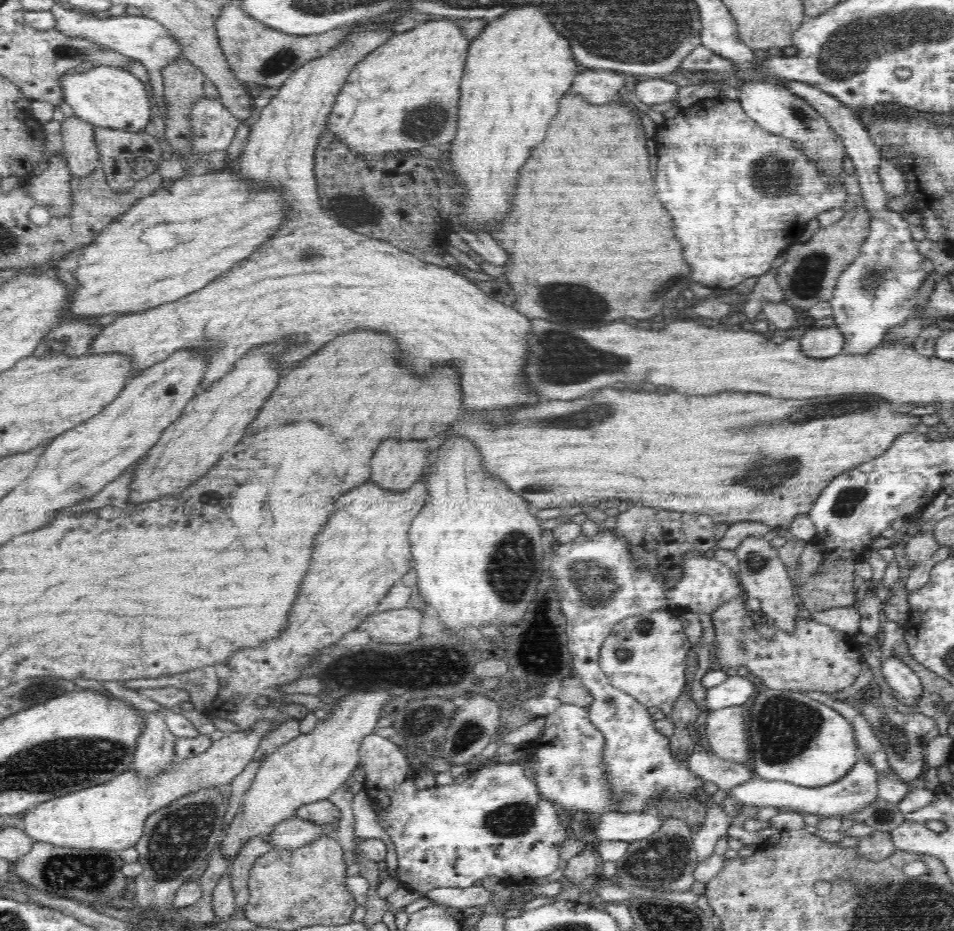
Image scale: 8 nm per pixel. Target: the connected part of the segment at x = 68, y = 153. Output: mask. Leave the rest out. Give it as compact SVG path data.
M76 116L66 118L61 123L63 150L71 176L82 178L102 168L100 153L93 141L95 128Z

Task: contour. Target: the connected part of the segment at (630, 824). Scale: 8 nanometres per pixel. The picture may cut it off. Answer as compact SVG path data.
M655 811L648 813L603 814L595 834L598 840L633 840L646 839L656 833L665 822L665 817Z

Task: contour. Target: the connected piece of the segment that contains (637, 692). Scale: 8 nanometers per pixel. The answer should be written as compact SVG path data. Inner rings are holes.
M655 610L651 613L642 613L639 615L632 615L623 618L623 620L618 622L617 625L614 625L612 632L605 638L603 645L601 646L599 665L604 671L604 674L610 679L610 684L612 686L623 690L630 696L633 696L642 706L645 706L646 708L650 708L650 706L658 706L658 708L660 708L663 713L668 715L670 710L672 710L672 706L674 706L674 702L676 702L678 696L682 694L686 684L684 676L686 676L686 668L688 668L688 664L690 664L690 661L686 659L686 656L688 656L689 646L690 642L687 639L686 633L683 631L683 626L681 620L678 617L678 613L666 610Z

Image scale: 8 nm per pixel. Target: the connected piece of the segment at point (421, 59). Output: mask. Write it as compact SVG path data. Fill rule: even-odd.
M446 17L424 22L403 33L393 34L382 46L378 46L354 66L337 94L327 118L326 131L331 132L349 150L357 152L366 161L377 161L395 151L449 144L458 126L456 122L460 82L470 43L455 21Z

